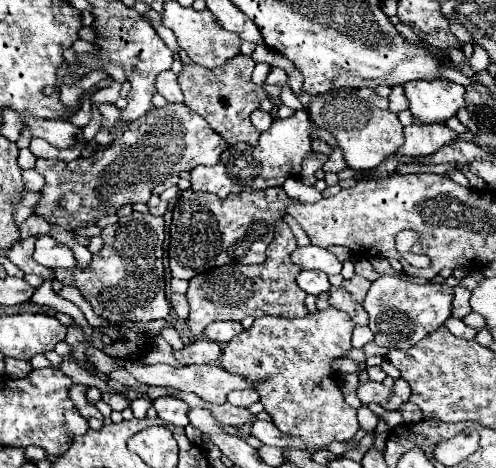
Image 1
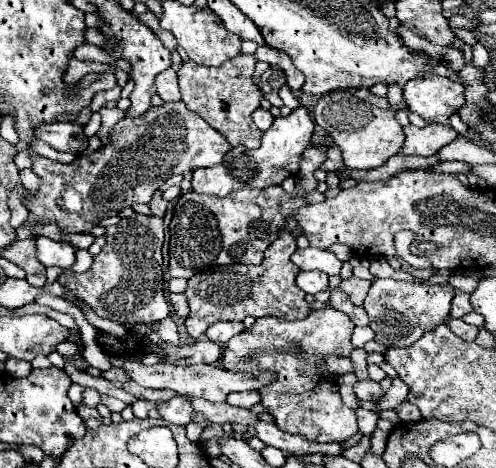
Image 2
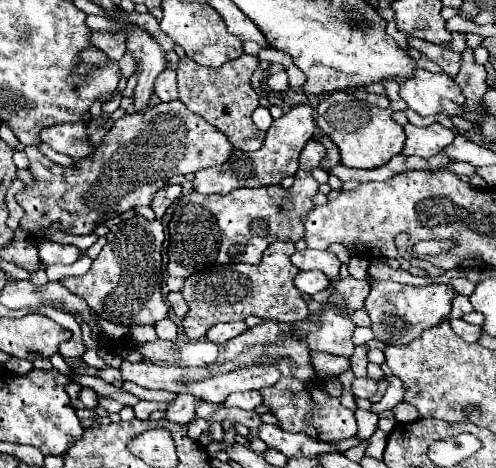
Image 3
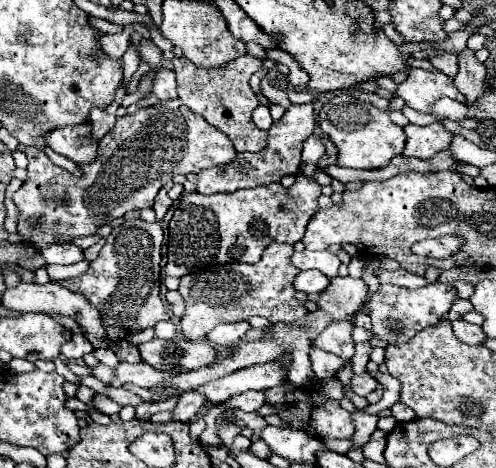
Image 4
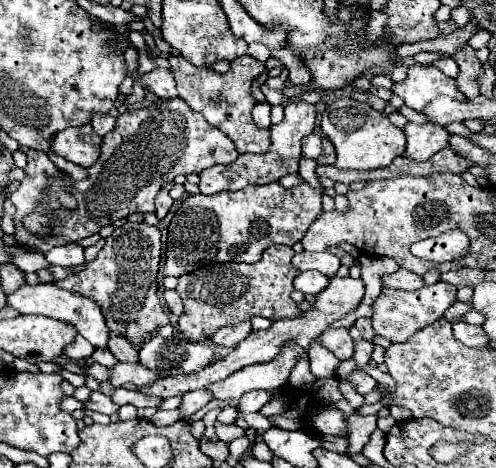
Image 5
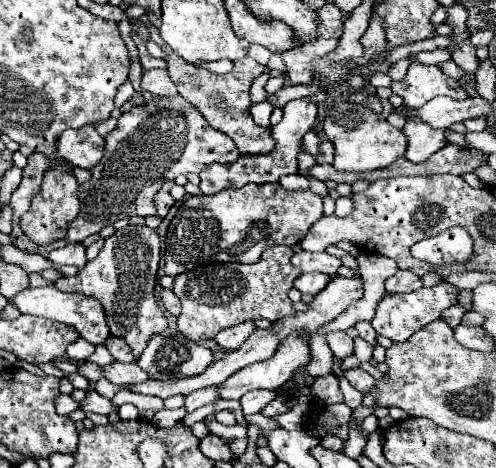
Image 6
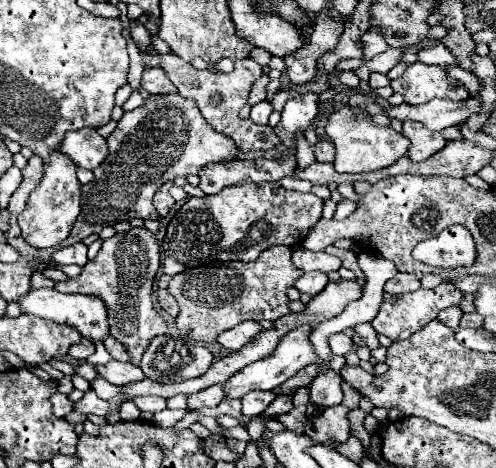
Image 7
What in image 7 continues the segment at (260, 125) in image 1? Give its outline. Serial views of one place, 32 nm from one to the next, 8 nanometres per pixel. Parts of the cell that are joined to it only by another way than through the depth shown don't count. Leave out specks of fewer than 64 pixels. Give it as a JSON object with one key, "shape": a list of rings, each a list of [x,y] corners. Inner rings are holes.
{"shape":[[[264,100],[264,102],[258,102],[258,104],[254,104],[252,106],[252,112],[250,112],[250,118],[256,122],[256,124],[262,124],[262,126],[266,126],[268,124],[268,118],[270,118],[270,114],[272,114],[272,104],[268,102],[268,100]]]}

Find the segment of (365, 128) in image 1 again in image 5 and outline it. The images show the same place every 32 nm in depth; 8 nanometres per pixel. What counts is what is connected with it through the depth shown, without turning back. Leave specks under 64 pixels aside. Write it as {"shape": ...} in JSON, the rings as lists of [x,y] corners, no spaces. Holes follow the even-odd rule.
{"shape":[[[342,96],[326,104],[320,118],[320,128],[326,138],[336,146],[336,168],[350,170],[374,170],[388,166],[394,158],[404,154],[406,136],[404,130],[396,128],[384,112],[374,110],[366,102],[358,102],[350,96]]]}

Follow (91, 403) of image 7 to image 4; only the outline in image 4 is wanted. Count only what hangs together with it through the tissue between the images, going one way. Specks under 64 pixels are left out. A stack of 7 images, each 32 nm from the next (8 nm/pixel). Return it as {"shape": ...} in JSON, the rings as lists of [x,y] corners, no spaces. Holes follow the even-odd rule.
{"shape":[[[102,394],[94,396],[94,408],[100,410],[100,412],[104,412],[104,414],[118,414],[122,410],[120,404],[116,404],[114,400],[110,400],[110,398],[102,396]]]}

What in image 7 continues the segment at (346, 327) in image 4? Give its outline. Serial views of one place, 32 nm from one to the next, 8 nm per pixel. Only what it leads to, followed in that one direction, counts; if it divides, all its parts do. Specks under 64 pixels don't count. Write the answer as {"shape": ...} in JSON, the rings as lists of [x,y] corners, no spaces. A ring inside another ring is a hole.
{"shape":[[[344,332],[328,336],[328,342],[330,342],[332,352],[338,356],[346,356],[352,350],[352,338],[348,338]]]}

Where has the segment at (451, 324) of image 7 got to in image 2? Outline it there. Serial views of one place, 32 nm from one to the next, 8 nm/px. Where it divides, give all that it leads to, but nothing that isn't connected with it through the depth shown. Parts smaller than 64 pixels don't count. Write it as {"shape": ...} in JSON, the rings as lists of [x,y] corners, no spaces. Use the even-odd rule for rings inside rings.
{"shape":[[[456,290],[454,294],[454,300],[452,300],[452,310],[450,310],[450,318],[462,318],[464,314],[468,314],[472,310],[470,302],[468,302],[470,294],[468,292],[462,292],[462,290]]]}

